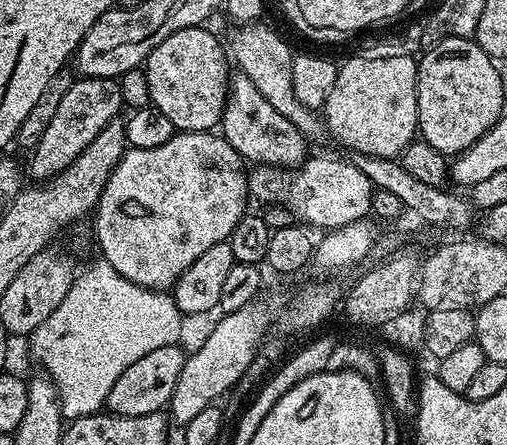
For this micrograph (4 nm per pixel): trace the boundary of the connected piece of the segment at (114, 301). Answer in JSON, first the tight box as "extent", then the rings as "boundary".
{"extent":[27,259,183,419],"boundary":[[[104,259],[90,267],[86,273],[78,272],[73,278],[71,291],[67,291],[67,299],[35,327],[35,331],[27,338],[29,353],[42,365],[44,372],[53,380],[57,394],[61,400],[62,418],[72,419],[86,417],[92,413],[100,413],[106,408],[105,400],[115,387],[115,379],[131,367],[131,363],[143,359],[150,351],[159,347],[178,344],[181,337],[181,321],[183,315],[173,302],[168,292],[156,289],[145,289],[142,285],[133,285],[111,263]]]}

